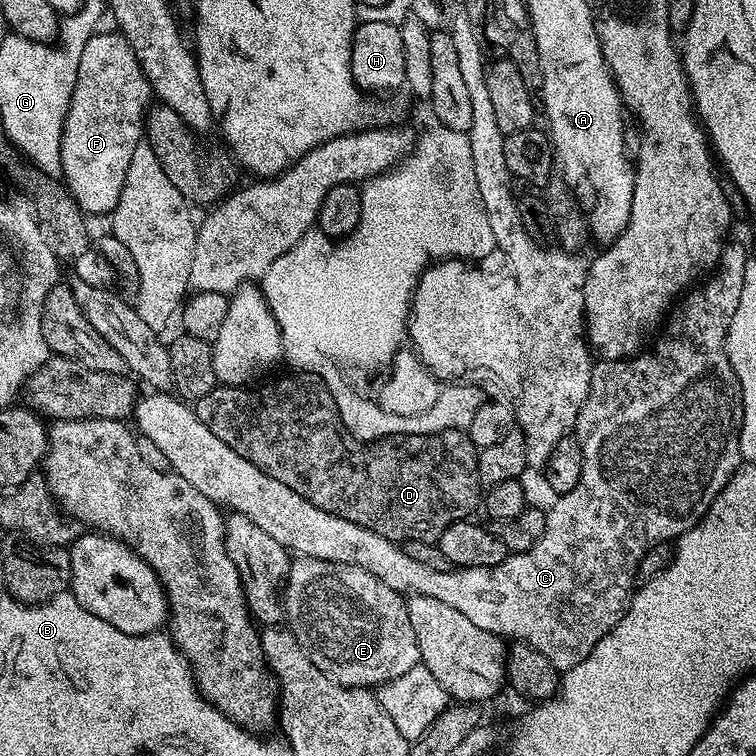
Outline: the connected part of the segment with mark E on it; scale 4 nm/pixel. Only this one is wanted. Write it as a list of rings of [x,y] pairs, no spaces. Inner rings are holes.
[[[309,556],[293,559],[288,582],[284,585],[284,610],[287,627],[308,652],[308,657],[316,663],[318,670],[344,688],[372,690],[375,684],[384,686],[393,680],[407,677],[407,672],[421,663],[405,597],[390,590],[386,582],[374,578],[358,566],[326,562]]]

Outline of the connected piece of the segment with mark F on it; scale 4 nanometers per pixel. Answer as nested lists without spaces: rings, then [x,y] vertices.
[[[97,31],[82,50],[82,58],[76,71],[74,94],[70,98],[60,139],[59,175],[76,205],[89,217],[107,217],[118,206],[122,186],[126,182],[126,170],[130,170],[130,158],[134,158],[134,146],[142,143],[144,118],[154,100],[150,82],[141,70],[140,63],[136,61],[130,42],[119,31],[111,31]]]

